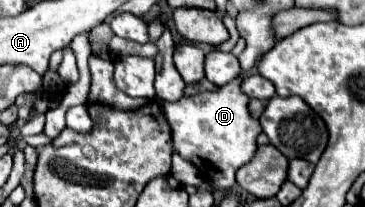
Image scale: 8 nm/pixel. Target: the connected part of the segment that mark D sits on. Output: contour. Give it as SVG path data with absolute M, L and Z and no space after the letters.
M241 75L219 87L217 91L197 93L193 97L183 97L175 103L165 103L161 99L153 99L161 103L165 117L171 125L173 133L173 149L191 161L201 173L203 179L215 181L219 191L229 191L235 185L235 171L245 165L255 149L257 149L257 135L261 133L259 121L249 117L247 103L249 97L239 89Z

